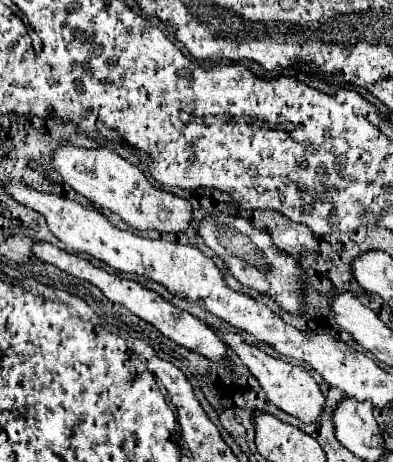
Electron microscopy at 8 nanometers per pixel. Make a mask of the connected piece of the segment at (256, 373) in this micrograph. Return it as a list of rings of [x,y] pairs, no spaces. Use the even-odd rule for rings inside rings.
[[[211,327],[211,331],[215,331],[225,343],[227,343],[227,349],[233,351],[241,363],[253,373],[253,377],[259,381],[259,385],[263,387],[267,399],[277,405],[279,409],[283,409],[285,413],[289,415],[295,415],[299,417],[303,423],[313,423],[319,419],[321,415],[321,409],[323,409],[323,403],[325,403],[325,397],[323,393],[319,391],[315,379],[309,375],[309,371],[305,371],[303,367],[299,365],[291,365],[287,361],[281,361],[277,357],[271,357],[267,355],[265,351],[261,351],[257,345],[249,345],[241,339],[239,333],[233,333],[229,329],[221,329],[221,327]]]

